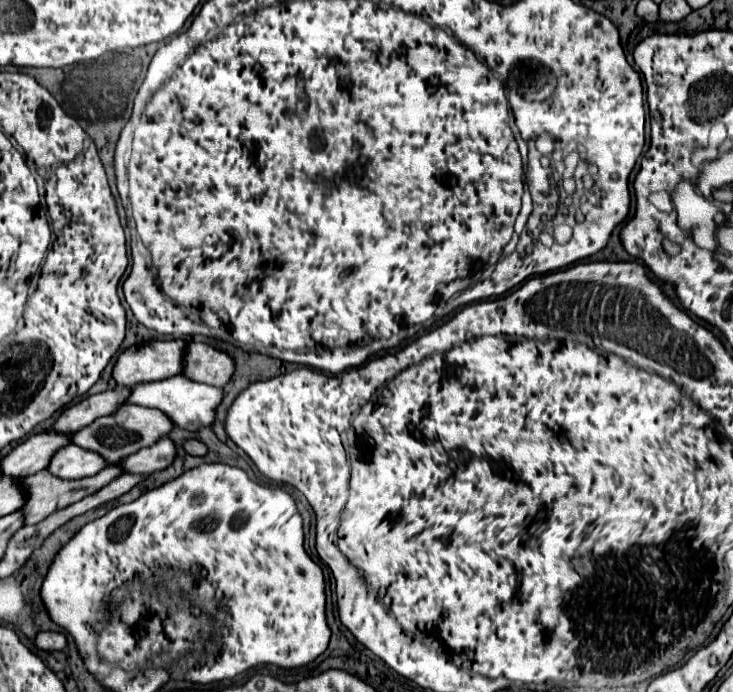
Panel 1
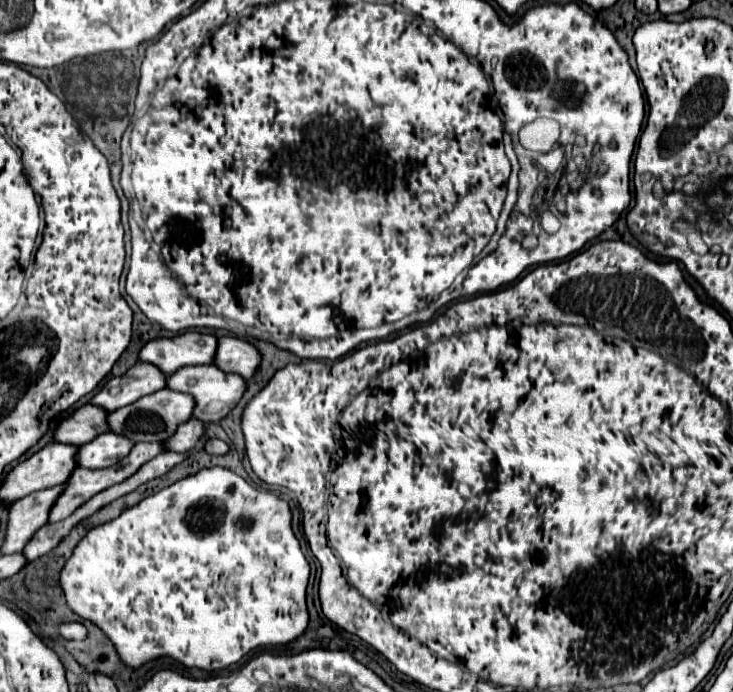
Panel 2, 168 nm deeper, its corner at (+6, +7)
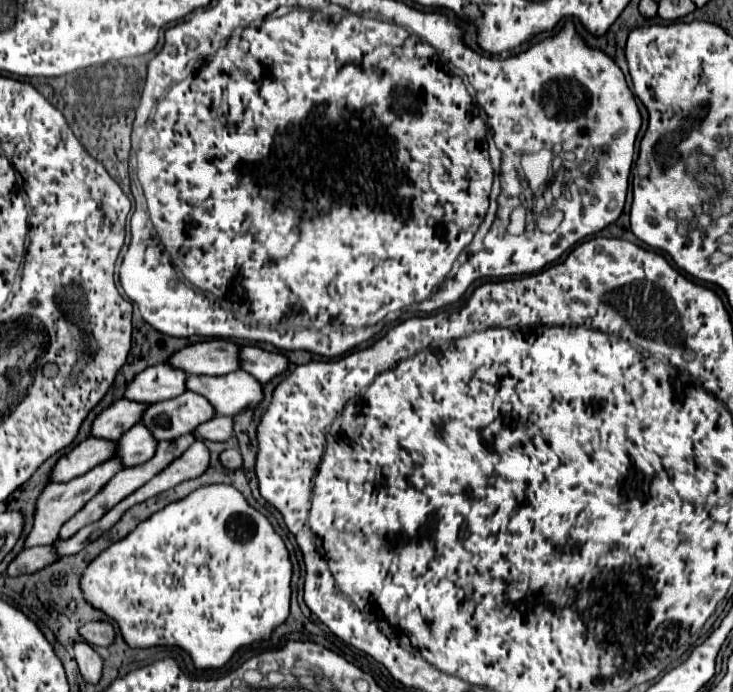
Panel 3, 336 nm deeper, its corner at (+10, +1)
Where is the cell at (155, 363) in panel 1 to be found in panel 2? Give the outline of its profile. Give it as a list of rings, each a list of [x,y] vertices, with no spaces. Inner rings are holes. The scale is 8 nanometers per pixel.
[[[189,331],[171,339],[159,337],[149,341],[141,349],[139,359],[157,365],[167,375],[173,375],[181,367],[213,363],[215,351],[217,351],[215,335]]]

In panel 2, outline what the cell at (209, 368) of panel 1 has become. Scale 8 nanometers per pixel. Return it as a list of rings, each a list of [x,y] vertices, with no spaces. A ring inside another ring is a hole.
[[[227,335],[219,339],[215,365],[227,373],[241,373],[245,379],[251,379],[261,365],[261,353],[249,341]]]

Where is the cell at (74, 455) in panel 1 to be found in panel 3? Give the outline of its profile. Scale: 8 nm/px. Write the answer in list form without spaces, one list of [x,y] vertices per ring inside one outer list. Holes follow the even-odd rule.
[[[133,425],[117,441],[117,451],[113,457],[117,457],[123,467],[133,467],[151,459],[155,447],[157,447],[157,441],[149,435],[149,431],[145,431],[145,427]]]

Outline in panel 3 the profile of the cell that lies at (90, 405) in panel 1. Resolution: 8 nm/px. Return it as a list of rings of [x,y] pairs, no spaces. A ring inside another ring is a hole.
[[[153,365],[135,375],[135,379],[125,389],[125,399],[149,405],[173,399],[185,393],[185,379],[187,373],[179,369],[167,365]]]

